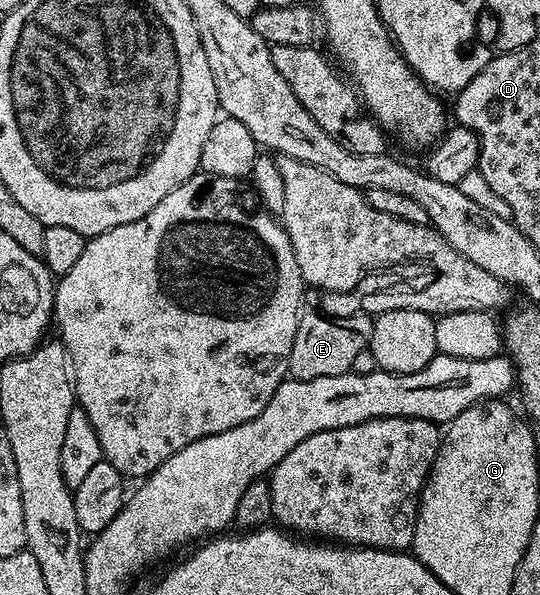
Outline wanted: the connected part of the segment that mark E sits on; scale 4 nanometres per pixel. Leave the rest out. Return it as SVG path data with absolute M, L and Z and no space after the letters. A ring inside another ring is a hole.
M302 311L299 326L295 330L295 342L291 346L289 376L295 380L310 380L342 376L350 371L361 352L363 356L369 346L373 320L365 316L345 316L342 320L332 320L321 312Z

